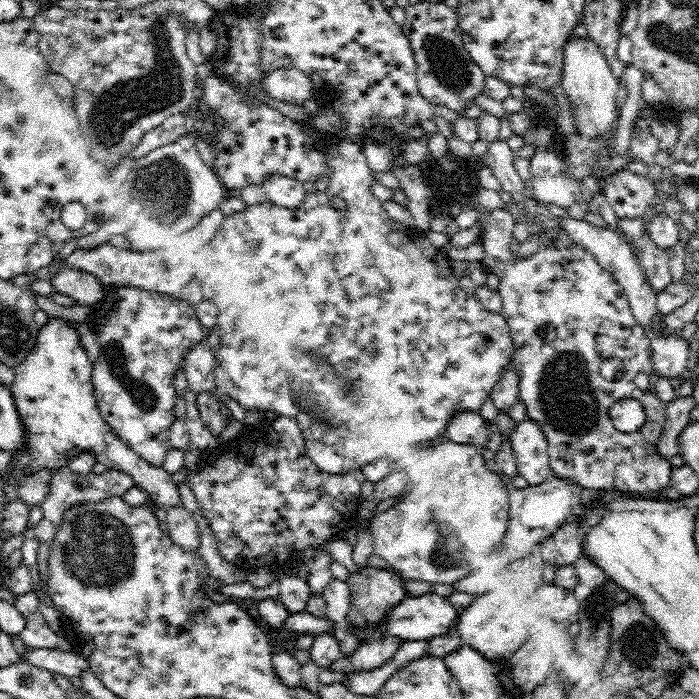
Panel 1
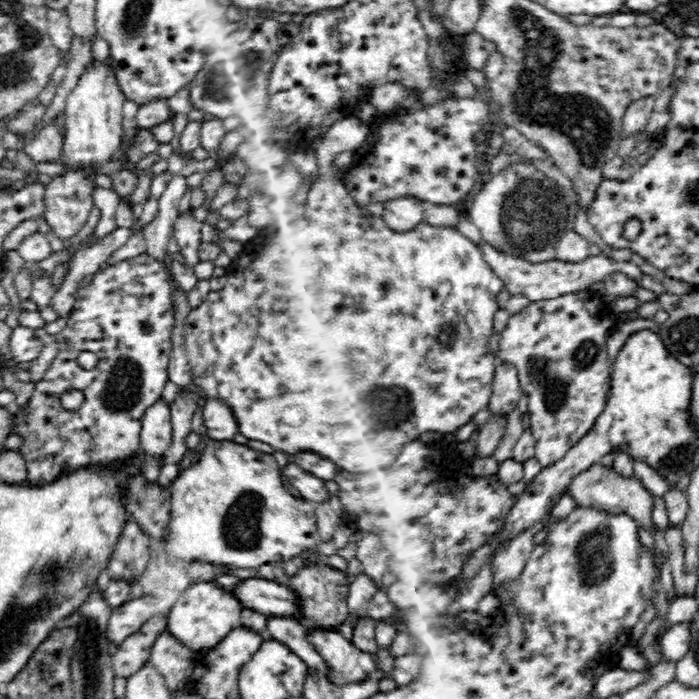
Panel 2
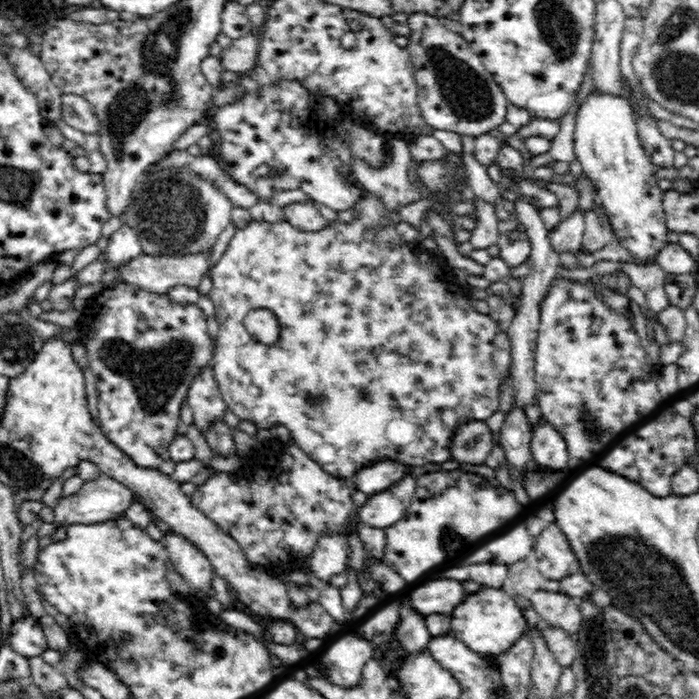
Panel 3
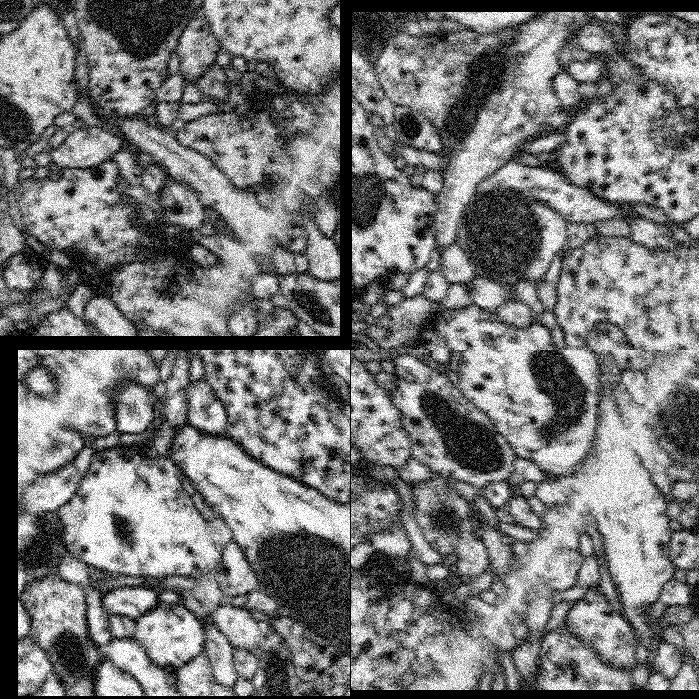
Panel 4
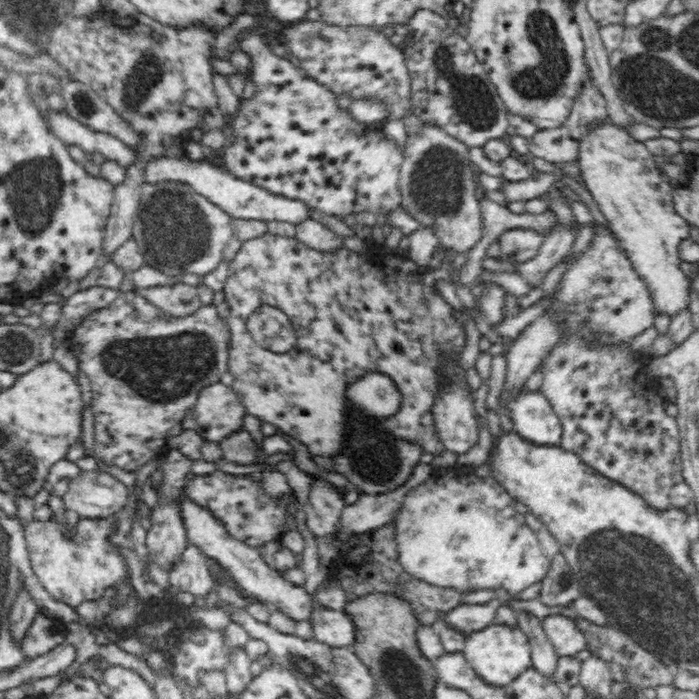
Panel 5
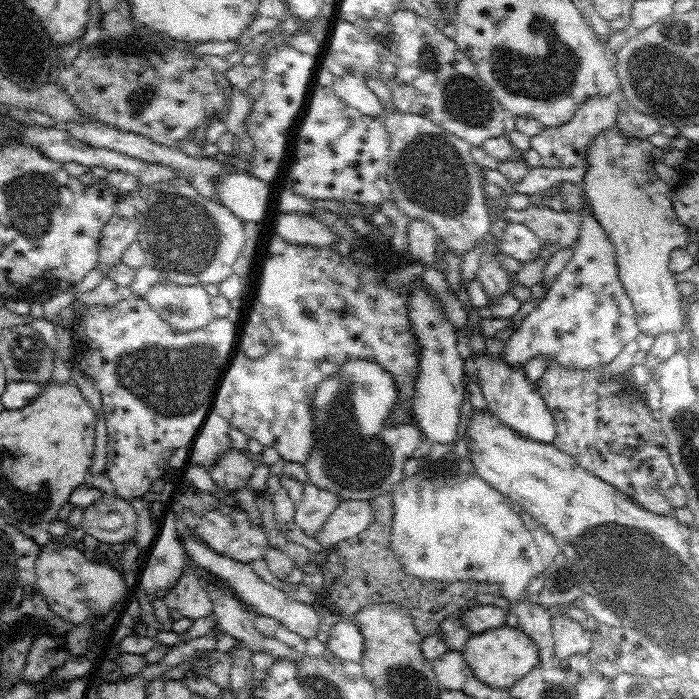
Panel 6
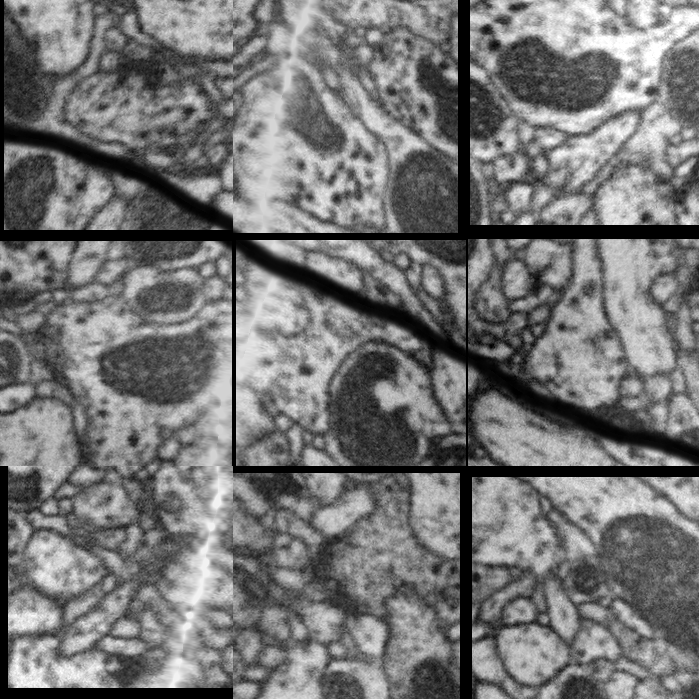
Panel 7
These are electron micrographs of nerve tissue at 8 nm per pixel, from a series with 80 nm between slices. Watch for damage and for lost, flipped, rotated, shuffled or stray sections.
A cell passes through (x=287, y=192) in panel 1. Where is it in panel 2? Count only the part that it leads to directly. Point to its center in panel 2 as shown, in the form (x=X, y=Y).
(x=402, y=215)

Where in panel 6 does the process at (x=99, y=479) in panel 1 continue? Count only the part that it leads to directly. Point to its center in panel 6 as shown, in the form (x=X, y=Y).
(x=112, y=521)

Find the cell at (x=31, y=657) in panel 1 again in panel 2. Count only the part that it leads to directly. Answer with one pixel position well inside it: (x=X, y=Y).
(x=616, y=682)

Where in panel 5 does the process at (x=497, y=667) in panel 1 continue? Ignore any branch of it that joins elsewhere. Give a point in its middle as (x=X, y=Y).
(x=453, y=670)

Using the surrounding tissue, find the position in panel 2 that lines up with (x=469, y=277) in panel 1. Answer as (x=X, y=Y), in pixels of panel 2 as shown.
(x=216, y=273)

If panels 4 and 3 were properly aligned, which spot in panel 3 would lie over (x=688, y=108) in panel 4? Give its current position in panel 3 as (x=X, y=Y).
(x=335, y=99)

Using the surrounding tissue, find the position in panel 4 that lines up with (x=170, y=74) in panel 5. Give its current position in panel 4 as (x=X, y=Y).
(x=505, y=89)

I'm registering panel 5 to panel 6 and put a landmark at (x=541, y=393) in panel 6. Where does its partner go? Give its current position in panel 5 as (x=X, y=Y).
(x=552, y=396)

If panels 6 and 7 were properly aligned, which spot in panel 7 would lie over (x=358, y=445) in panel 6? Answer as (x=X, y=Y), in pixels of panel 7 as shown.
(x=378, y=423)

